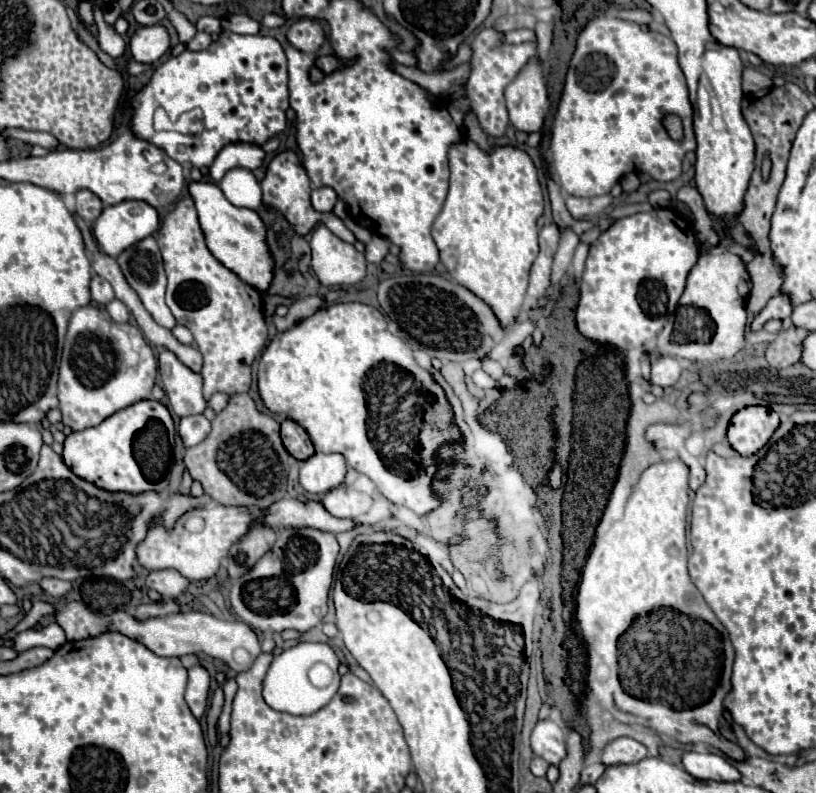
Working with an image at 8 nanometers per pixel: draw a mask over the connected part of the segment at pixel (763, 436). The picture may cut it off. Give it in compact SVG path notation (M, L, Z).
M747 406L731 418L729 442L741 456L753 456L767 444L777 426L777 412L765 406Z

